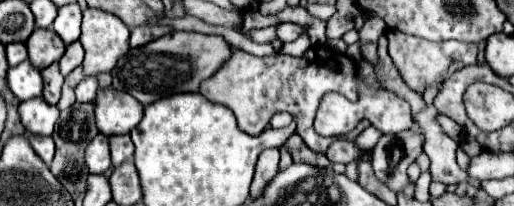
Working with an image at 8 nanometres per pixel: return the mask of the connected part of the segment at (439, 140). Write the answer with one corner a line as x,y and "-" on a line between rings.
433,104
425,106
424,112
418,114
418,124
424,134
424,152
430,156
432,178
442,184
468,182
476,188
480,188
480,182
470,178
456,164
458,142
442,132
442,128
436,124
437,115
438,111

